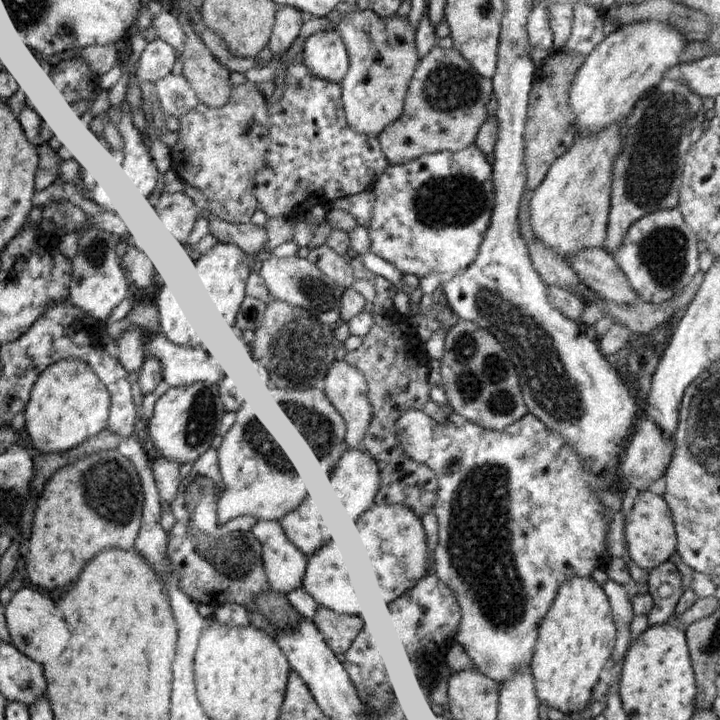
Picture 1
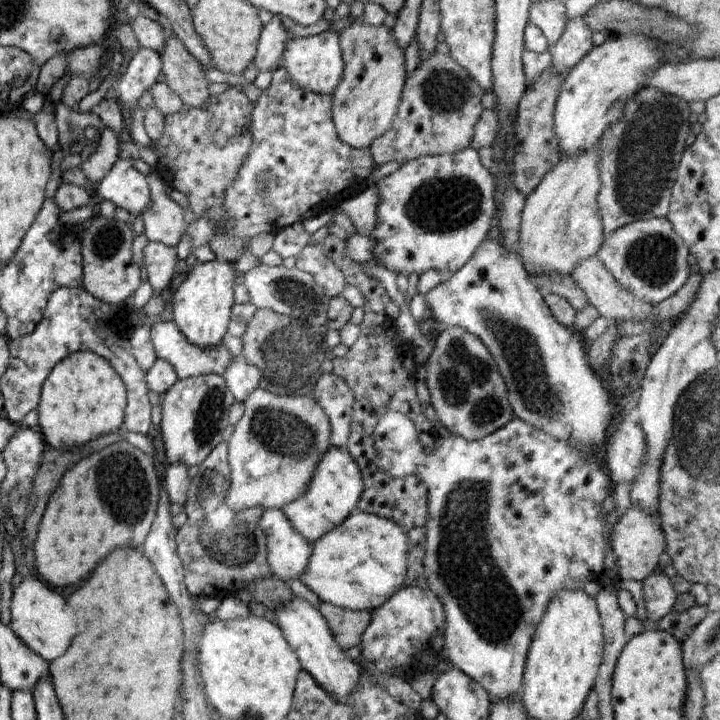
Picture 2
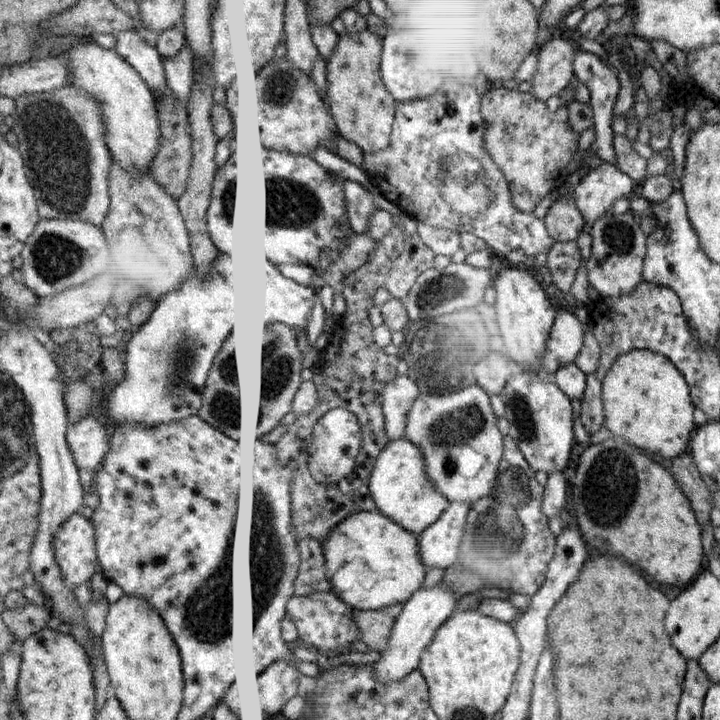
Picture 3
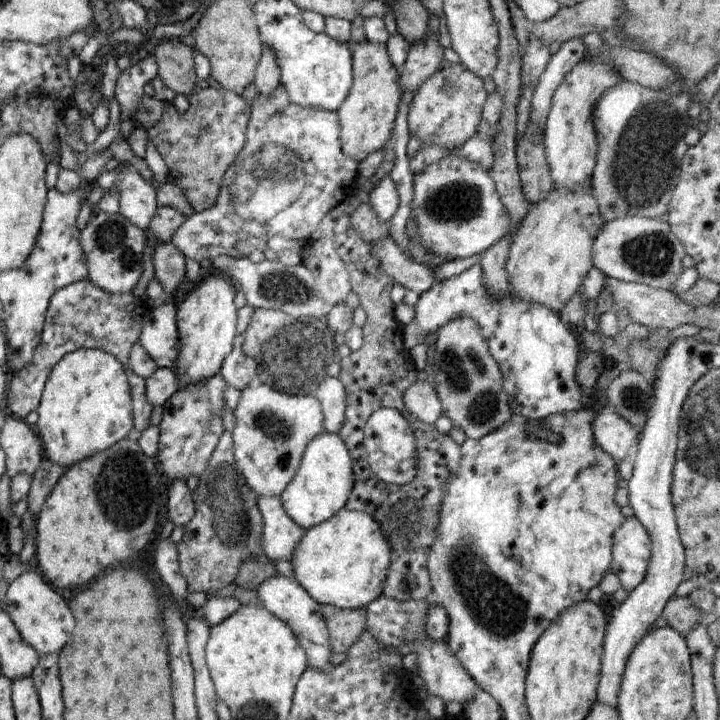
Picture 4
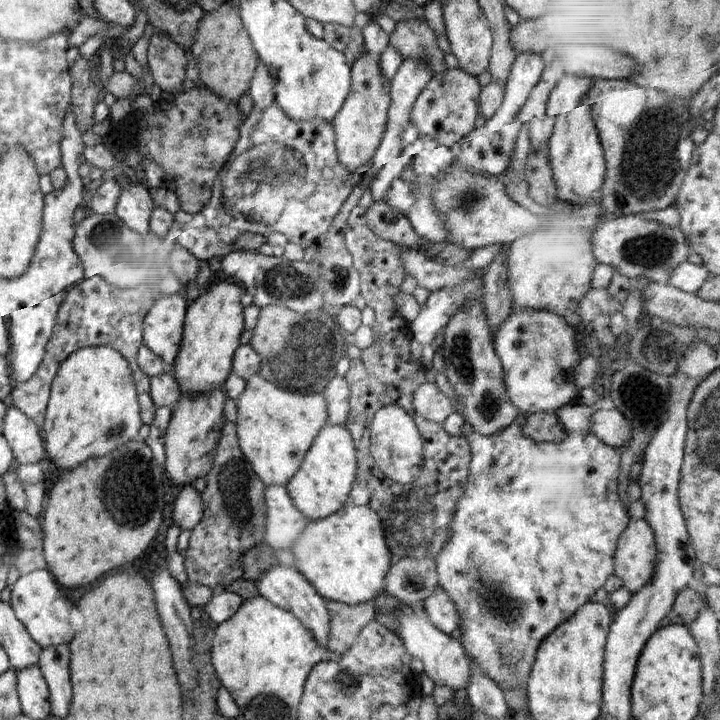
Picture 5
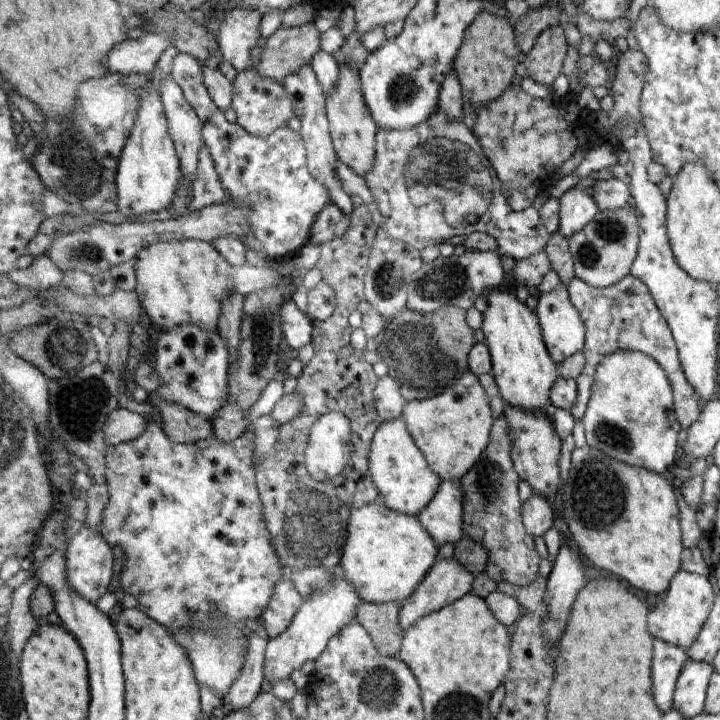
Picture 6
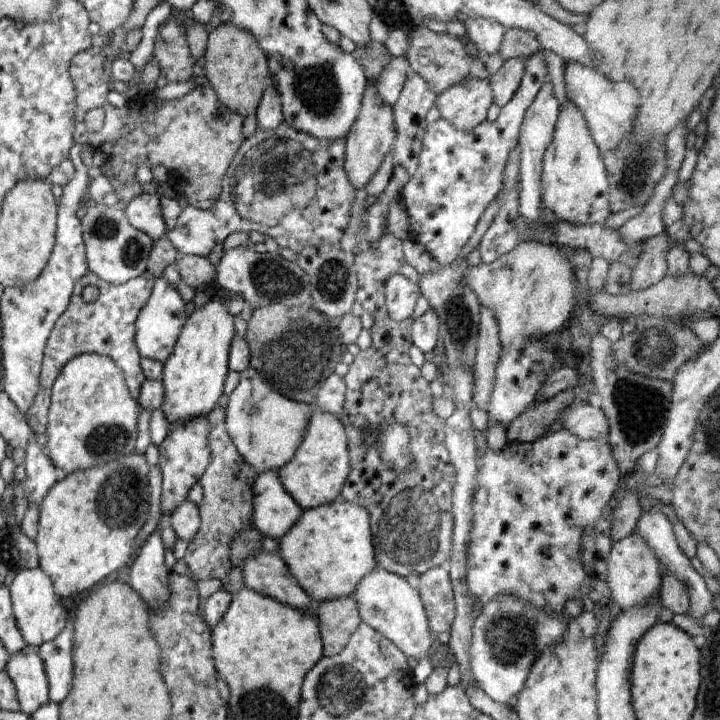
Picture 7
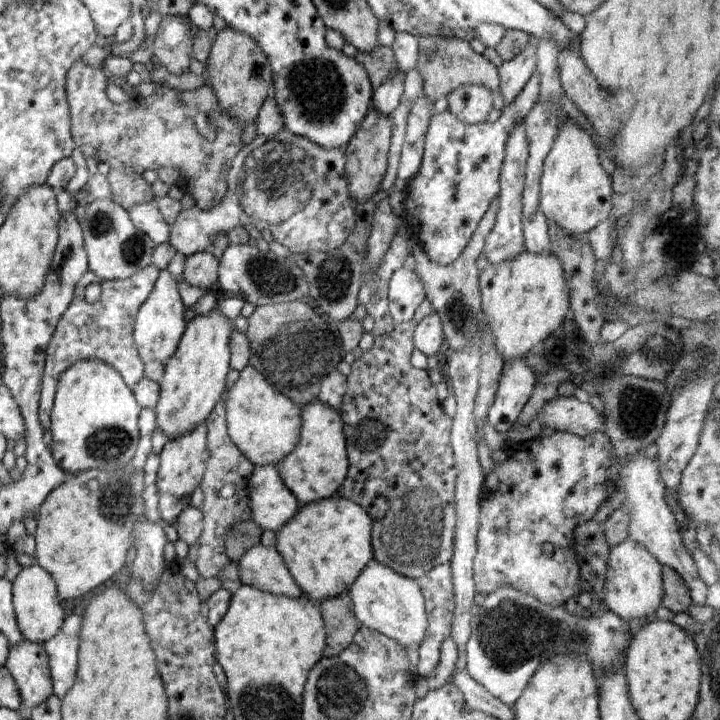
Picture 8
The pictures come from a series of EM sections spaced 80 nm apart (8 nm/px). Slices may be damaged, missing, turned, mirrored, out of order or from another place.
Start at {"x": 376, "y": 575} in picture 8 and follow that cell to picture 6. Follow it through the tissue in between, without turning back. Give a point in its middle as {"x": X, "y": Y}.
{"x": 319, "y": 618}

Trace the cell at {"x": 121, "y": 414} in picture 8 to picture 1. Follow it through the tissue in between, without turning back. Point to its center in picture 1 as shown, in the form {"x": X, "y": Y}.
{"x": 69, "y": 404}

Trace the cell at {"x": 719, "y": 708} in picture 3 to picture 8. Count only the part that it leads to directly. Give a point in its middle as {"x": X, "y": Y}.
{"x": 28, "y": 663}

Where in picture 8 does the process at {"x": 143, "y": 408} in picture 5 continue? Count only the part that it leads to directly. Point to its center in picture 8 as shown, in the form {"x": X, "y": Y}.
{"x": 104, "y": 331}

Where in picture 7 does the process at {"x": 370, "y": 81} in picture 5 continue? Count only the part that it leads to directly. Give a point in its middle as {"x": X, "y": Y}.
{"x": 371, "y": 138}

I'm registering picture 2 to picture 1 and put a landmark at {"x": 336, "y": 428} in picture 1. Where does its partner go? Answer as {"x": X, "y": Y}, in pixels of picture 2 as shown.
{"x": 325, "y": 435}

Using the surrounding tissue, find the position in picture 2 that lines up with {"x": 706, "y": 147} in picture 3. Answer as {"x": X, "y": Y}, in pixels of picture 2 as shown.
{"x": 24, "y": 148}

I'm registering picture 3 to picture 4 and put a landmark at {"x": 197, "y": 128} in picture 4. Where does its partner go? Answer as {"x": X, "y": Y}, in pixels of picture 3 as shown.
{"x": 534, "y": 127}

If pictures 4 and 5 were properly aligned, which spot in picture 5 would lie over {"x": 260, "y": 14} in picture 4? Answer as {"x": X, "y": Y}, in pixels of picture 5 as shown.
{"x": 254, "y": 16}

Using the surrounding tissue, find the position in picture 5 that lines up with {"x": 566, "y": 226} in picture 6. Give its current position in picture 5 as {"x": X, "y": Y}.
{"x": 147, "y": 228}

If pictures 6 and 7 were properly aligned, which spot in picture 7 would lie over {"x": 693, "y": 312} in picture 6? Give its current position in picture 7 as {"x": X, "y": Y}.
{"x": 26, "y": 312}

